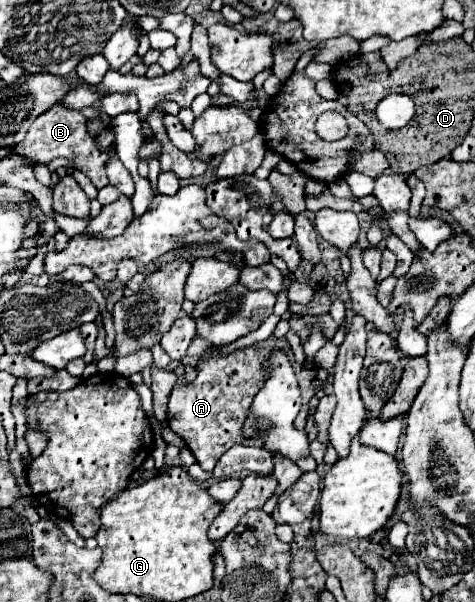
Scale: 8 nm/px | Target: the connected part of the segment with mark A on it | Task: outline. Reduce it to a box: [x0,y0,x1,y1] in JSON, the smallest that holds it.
[168,337,286,471]

